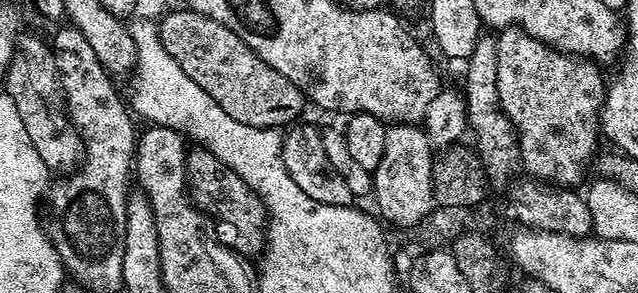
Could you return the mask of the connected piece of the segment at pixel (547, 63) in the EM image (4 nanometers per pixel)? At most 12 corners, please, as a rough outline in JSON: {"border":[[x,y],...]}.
{"border":[[518,28],[497,101],[537,180],[565,188],[599,139],[606,79]]}

